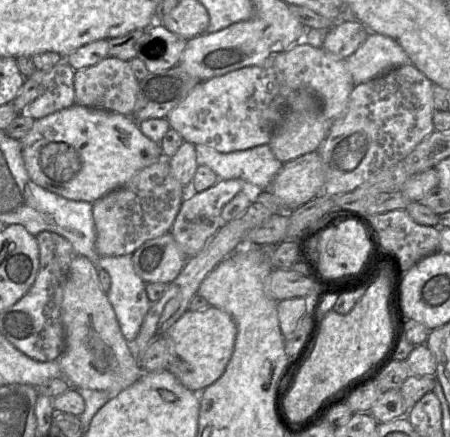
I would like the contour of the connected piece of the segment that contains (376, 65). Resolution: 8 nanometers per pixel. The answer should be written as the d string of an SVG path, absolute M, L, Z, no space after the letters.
M370 33L366 41L347 58L355 84L369 81L404 64L412 64L401 45L391 37Z

